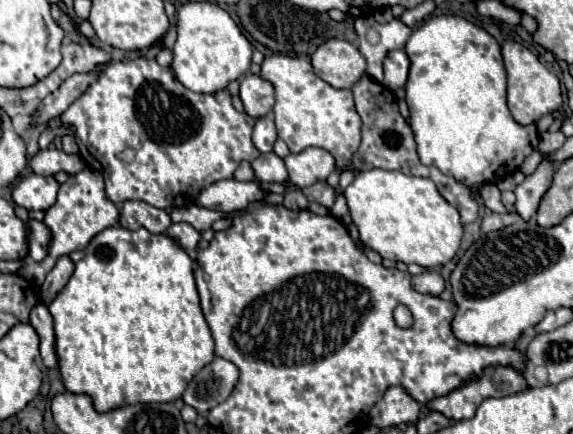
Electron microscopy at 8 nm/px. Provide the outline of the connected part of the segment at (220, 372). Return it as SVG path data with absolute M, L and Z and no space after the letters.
M214 358L192 378L182 400L196 412L208 412L230 396L236 380L238 368L224 358Z

